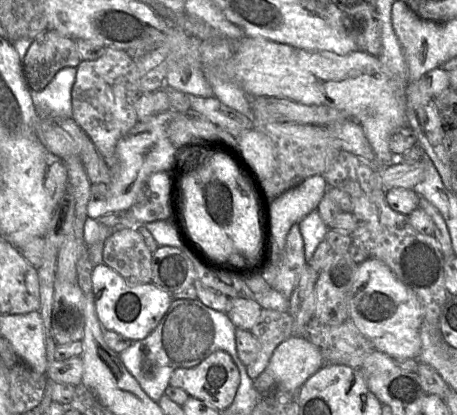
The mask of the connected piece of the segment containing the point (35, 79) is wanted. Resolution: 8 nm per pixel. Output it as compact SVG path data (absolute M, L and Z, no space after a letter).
M50 30L33 40L22 58L23 76L30 91L43 90L61 69L80 64L75 43L73 38Z

